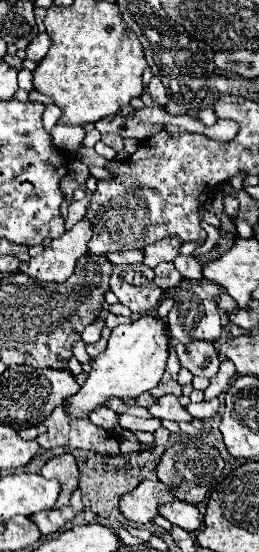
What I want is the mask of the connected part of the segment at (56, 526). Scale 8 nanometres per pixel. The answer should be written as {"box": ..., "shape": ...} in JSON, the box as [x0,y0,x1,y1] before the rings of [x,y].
{"box":[31,489,83,535],"shape":[[[77,489],[73,493],[71,505],[67,505],[63,509],[49,509],[49,511],[35,513],[35,515],[31,515],[31,519],[37,523],[37,527],[43,535],[51,535],[51,533],[57,533],[67,521],[71,521],[81,511],[83,511],[83,499],[81,499],[81,491]]]}

